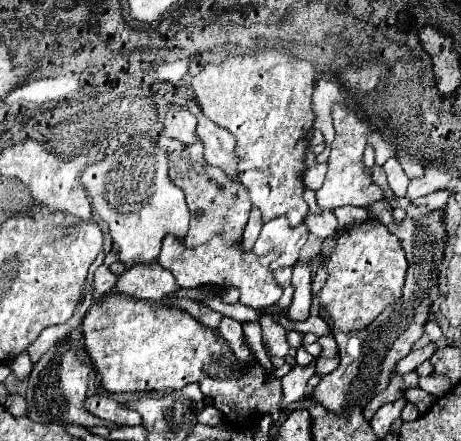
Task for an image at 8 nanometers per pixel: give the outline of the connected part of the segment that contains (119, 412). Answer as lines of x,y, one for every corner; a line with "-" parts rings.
90,395
84,401
84,409
94,417
116,423
116,425
140,425
140,415
136,411
124,409
120,403
116,403
110,397

